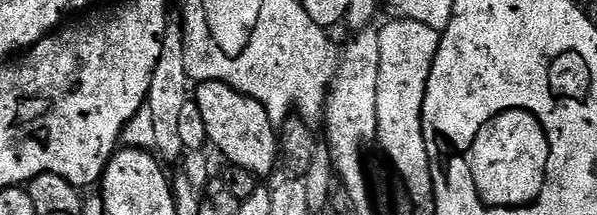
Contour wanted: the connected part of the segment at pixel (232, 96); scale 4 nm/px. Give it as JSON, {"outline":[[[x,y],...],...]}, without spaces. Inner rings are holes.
{"outline":[[[203,81],[196,86],[195,100],[203,115],[208,144],[217,148],[227,160],[257,177],[265,177],[279,161],[279,137],[265,106],[255,98],[232,89],[227,83]]]}

